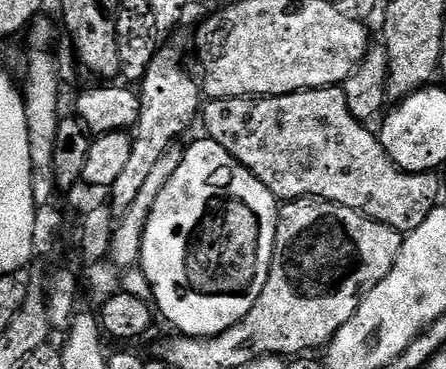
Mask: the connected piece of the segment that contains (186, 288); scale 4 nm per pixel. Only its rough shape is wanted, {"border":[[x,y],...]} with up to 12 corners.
{"border":[[207,136],[159,192],[139,270],[177,334],[251,312],[277,197]]}

